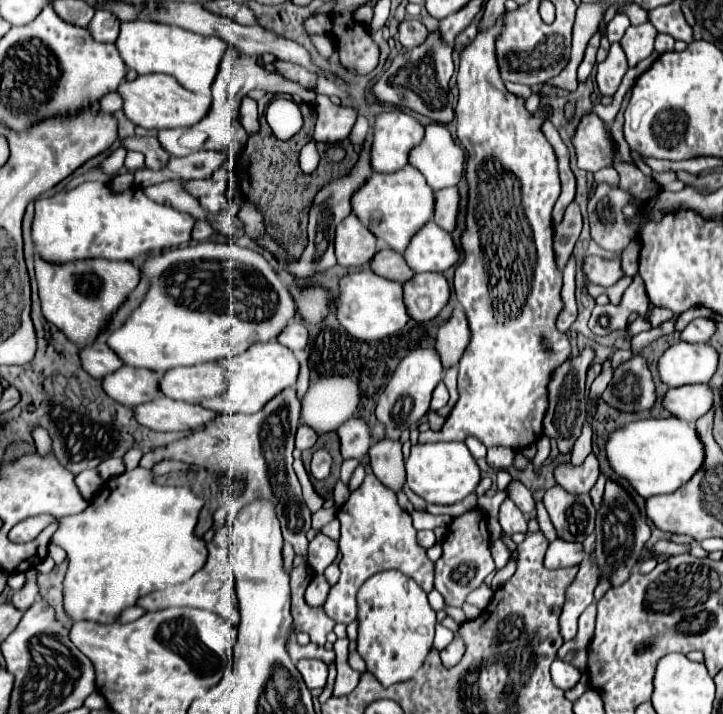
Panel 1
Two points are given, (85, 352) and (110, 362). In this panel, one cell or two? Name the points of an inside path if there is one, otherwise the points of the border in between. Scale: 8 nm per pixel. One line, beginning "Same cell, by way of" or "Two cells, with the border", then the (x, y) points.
Same cell, by way of (98, 356)

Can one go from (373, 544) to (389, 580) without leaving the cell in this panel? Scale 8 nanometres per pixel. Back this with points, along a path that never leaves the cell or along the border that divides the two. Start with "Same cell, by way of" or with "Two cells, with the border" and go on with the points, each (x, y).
Two cells, with the border (357, 618), (358, 604), (356, 597), (359, 588), (370, 577), (378, 573), (400, 570), (404, 575), (414, 579), (427, 594)

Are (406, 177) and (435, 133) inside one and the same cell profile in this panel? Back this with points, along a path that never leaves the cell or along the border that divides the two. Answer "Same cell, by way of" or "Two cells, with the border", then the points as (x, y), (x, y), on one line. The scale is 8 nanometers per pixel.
Two cells, with the border (407, 164), (420, 171), (426, 183), (435, 190)

